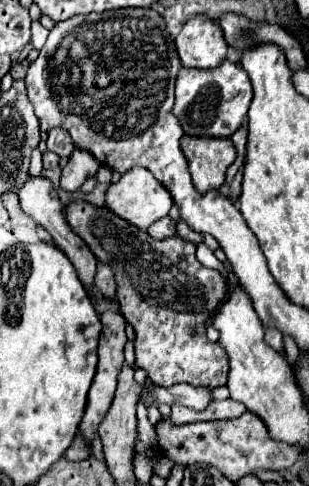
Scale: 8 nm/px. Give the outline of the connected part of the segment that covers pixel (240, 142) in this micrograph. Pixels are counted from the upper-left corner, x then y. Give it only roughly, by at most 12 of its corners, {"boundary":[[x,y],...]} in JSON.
{"boundary":[[241,128],[231,136],[237,158],[243,162],[247,146],[247,128]]}

